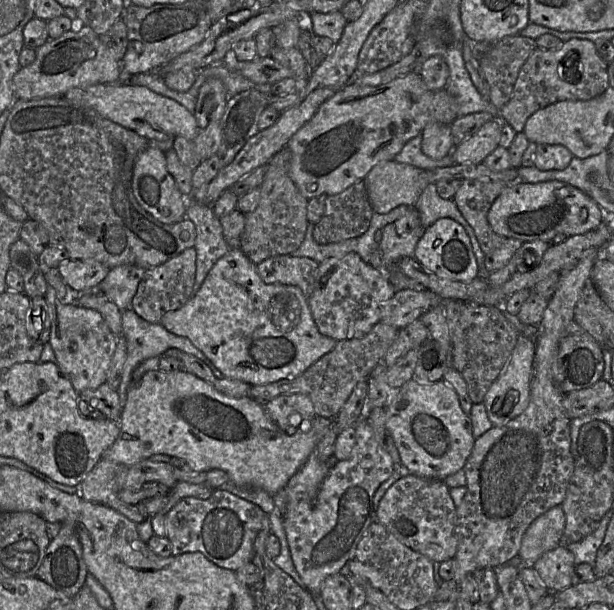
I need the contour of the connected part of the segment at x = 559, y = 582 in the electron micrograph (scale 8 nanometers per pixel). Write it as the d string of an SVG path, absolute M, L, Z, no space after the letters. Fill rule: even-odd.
M563 544L544 553L531 567L549 592L558 593L572 586L574 556Z

